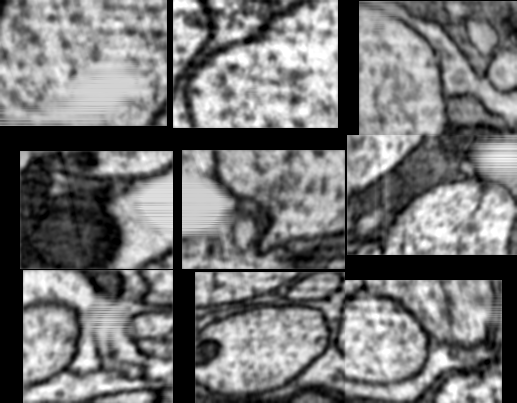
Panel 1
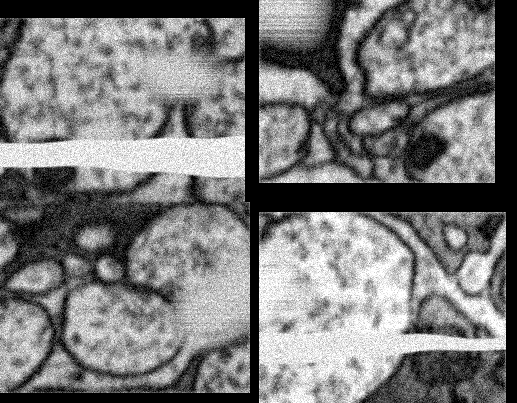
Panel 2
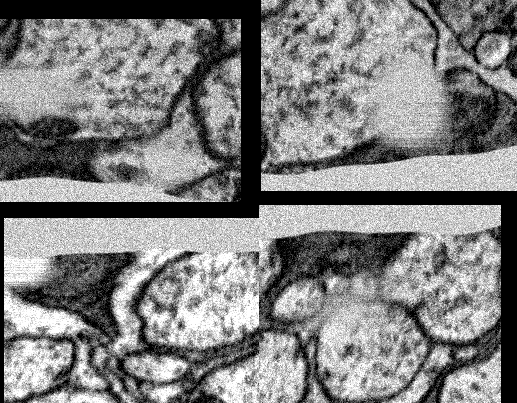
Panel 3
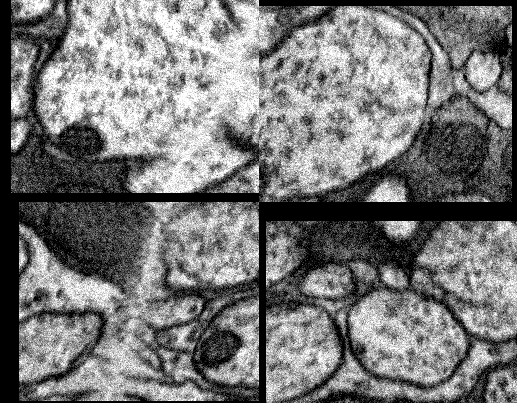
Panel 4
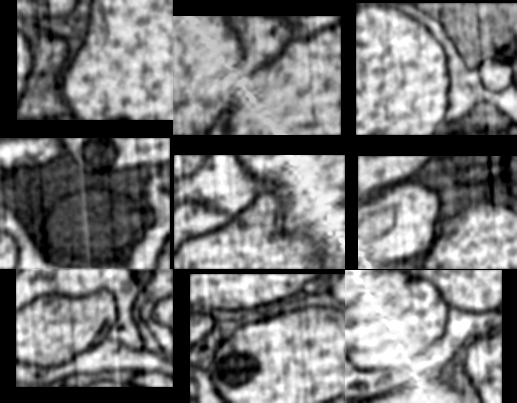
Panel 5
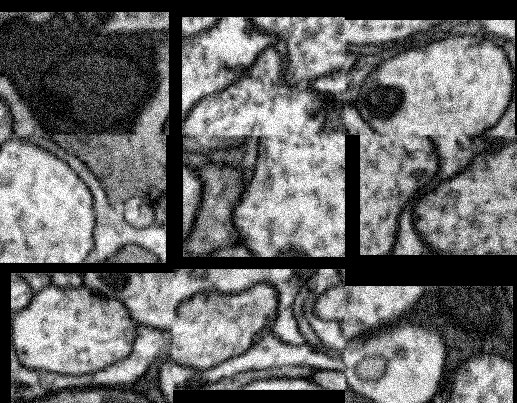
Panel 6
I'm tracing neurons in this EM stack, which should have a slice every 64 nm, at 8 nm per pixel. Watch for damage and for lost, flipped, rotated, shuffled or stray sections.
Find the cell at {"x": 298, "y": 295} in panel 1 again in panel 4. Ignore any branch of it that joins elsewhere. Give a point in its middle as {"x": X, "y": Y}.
{"x": 330, "y": 280}

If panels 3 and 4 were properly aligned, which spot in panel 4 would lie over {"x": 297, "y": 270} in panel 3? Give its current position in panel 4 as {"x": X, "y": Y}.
{"x": 317, "y": 256}

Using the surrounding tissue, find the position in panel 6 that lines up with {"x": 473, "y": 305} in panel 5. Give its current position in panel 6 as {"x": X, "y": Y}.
{"x": 158, "y": 324}

